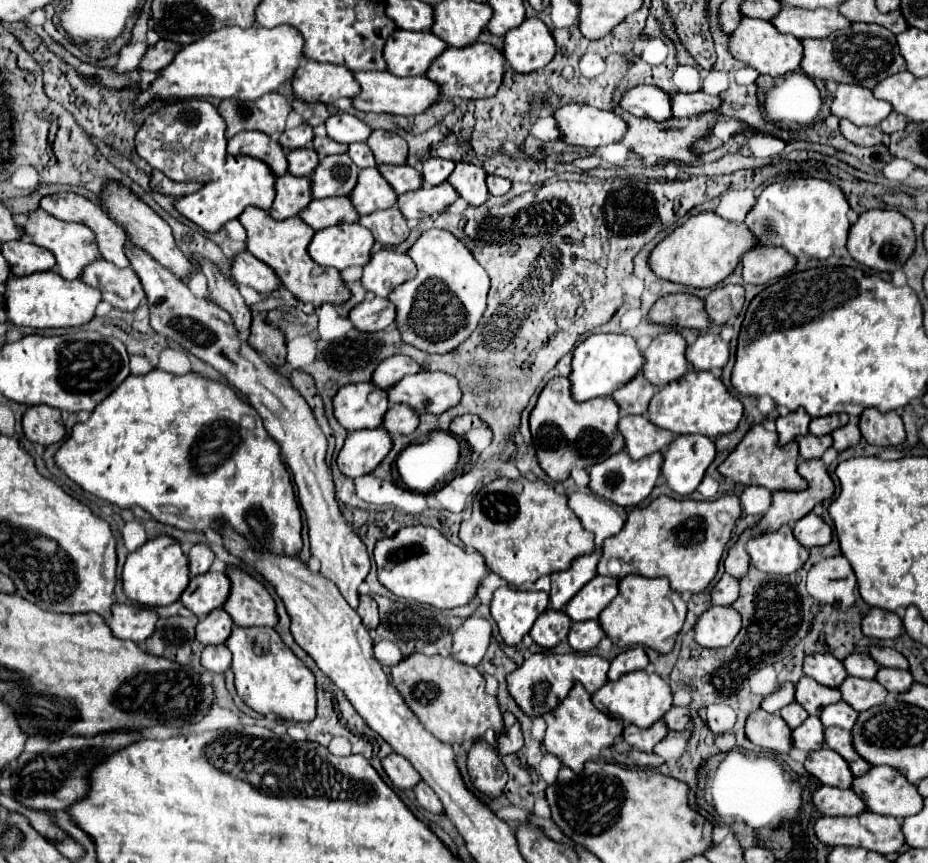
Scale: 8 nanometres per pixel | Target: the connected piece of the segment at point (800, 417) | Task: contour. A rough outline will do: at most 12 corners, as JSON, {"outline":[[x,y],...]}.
{"outline":[[804,410],[776,420],[780,446],[808,434]]}

